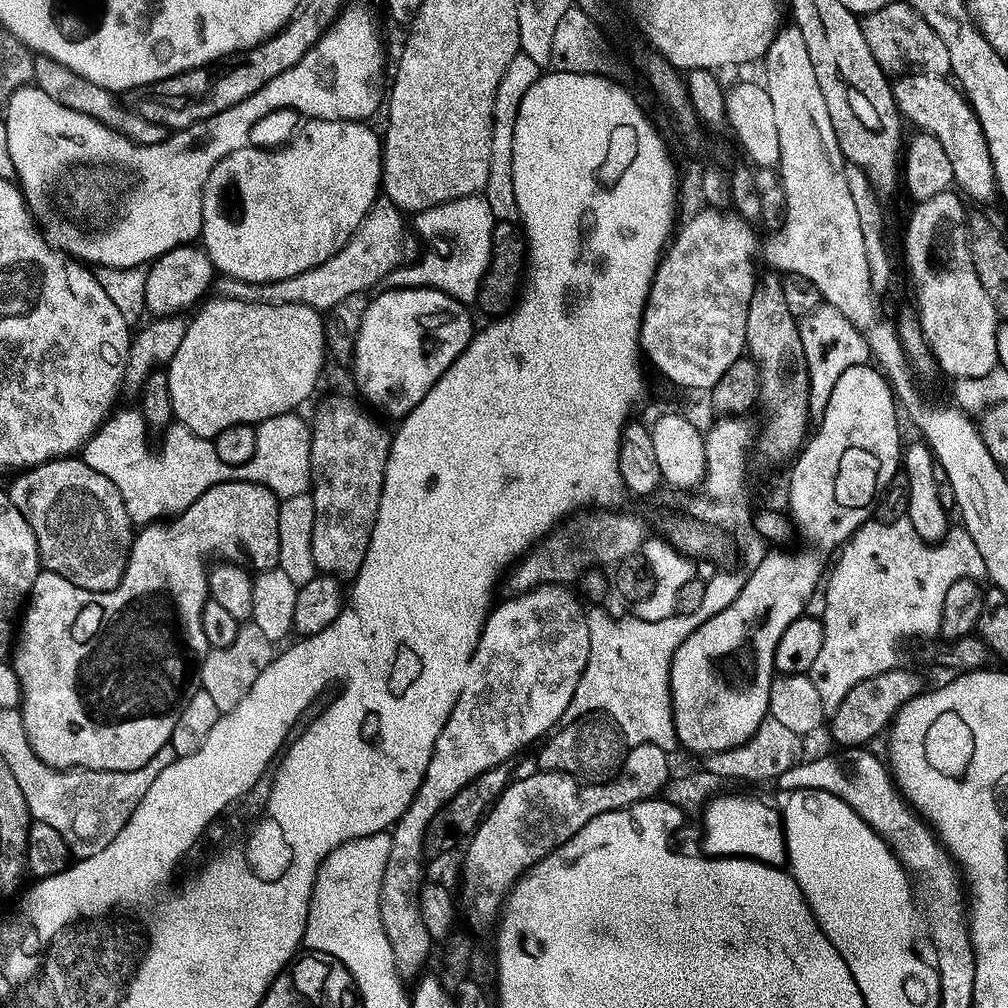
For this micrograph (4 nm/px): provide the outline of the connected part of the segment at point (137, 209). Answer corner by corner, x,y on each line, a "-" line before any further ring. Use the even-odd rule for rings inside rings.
35,86
14,90
14,94
10,94
7,107
3,109
3,112
5,112
2,126
6,130
7,156
12,160
11,171
13,173
16,172
17,177
15,176
15,179
17,181
36,180
33,184
23,185
24,199
27,200
29,209
37,225
42,229
43,235
55,247
81,262
92,262
88,260
96,260
99,256
104,256
108,252
108,257
105,258
103,267
105,269
122,269
147,266
162,254
174,250
179,244
192,244
201,239
202,198
204,197
204,187
210,178
210,170
214,170
214,166
218,166
218,162
226,154
243,148
249,143
248,139
244,136
244,108
236,108
236,112
222,110
222,114
214,114
214,118
200,120
197,124
191,124
189,128
181,128
173,131
171,134
165,135
164,140
157,144
139,144
133,140
128,140
128,156
122,154
122,150
118,150
117,148
114,150
114,154
102,156
102,154
97,154
97,152
80,152
80,144
84,144
84,128
80,128
80,124
76,124
76,128
72,128
72,120
56,120
56,112
48,112
48,108
40,108
40,116
36,116
36,112
32,112
32,116
28,116
28,108
32,108
32,104
36,104
36,96
40,96
40,104
44,104
44,100
50,99
46,94
42,94
40,88
-
148,172
152,176
157,176
156,185
145,196
140,196
148,188

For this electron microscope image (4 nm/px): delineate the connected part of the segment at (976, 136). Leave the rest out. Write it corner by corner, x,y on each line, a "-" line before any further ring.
925,72
897,75
891,81
891,85
894,102
901,117
907,123
909,120
914,126
913,129
928,132
942,142
942,148
950,158
950,167
954,169
954,181
958,188
960,184
959,191
965,197
973,196
976,200
995,197
996,175
988,143
982,134
982,126
974,114
972,105
959,87
951,79
931,76

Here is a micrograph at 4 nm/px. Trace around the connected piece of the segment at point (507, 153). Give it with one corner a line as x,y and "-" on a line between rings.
519,51
514,58
510,58
512,65
512,96
504,96
500,104
494,104
492,115
492,149
490,150
490,178
486,182
482,193
485,200
490,202
490,210
495,214
497,221
512,222
519,217
518,198
514,198
514,174
512,173
512,155
514,154
514,122
516,111
530,86
538,82
542,75
542,65
534,62
530,54

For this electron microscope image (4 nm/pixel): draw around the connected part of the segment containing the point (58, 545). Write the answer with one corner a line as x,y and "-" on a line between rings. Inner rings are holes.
61,458
47,460
34,468
21,471
20,476
6,488
8,497
18,506
22,518
34,530
34,538
38,546
41,565
47,571
66,578
66,582
74,582
82,590
91,592
109,592
122,578
128,565
128,555
132,549
134,525
126,514
126,506
122,494
106,478
106,474
98,474
90,466
86,466
83,458

